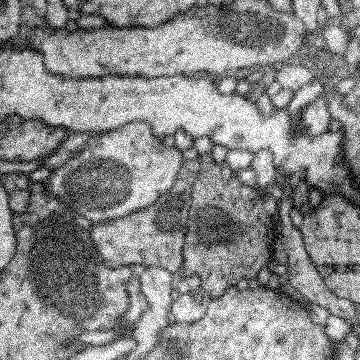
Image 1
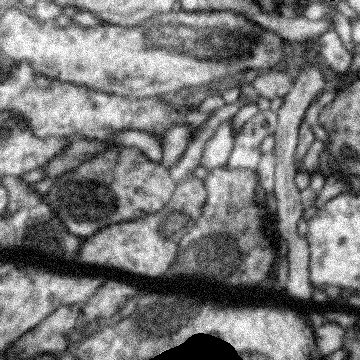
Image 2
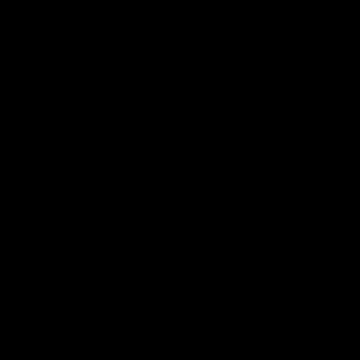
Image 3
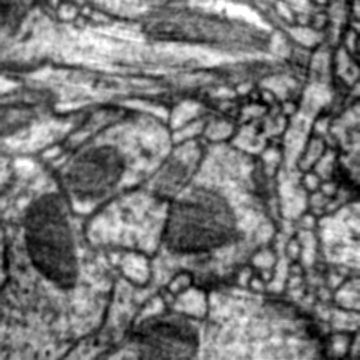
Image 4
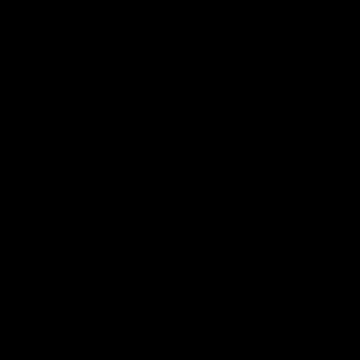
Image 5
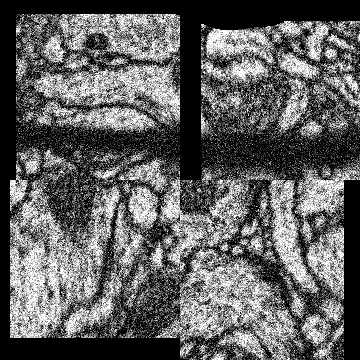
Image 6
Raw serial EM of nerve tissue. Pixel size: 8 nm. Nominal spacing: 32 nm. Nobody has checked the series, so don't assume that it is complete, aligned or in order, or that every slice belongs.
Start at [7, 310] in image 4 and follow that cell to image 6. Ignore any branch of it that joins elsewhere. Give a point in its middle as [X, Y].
[66, 218]

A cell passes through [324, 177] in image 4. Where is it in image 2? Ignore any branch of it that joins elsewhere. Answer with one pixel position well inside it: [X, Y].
[312, 163]

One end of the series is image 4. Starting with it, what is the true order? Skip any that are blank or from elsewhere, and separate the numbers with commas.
4, 2, 6, 1

